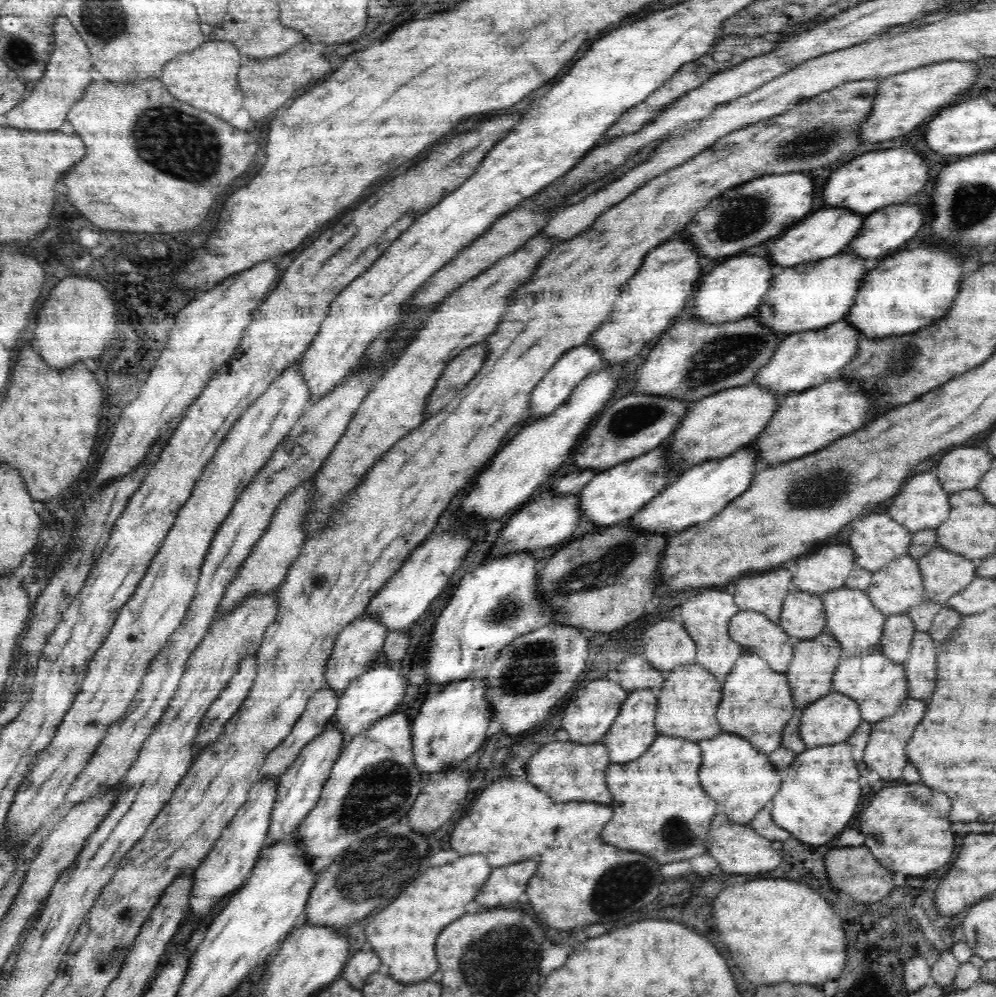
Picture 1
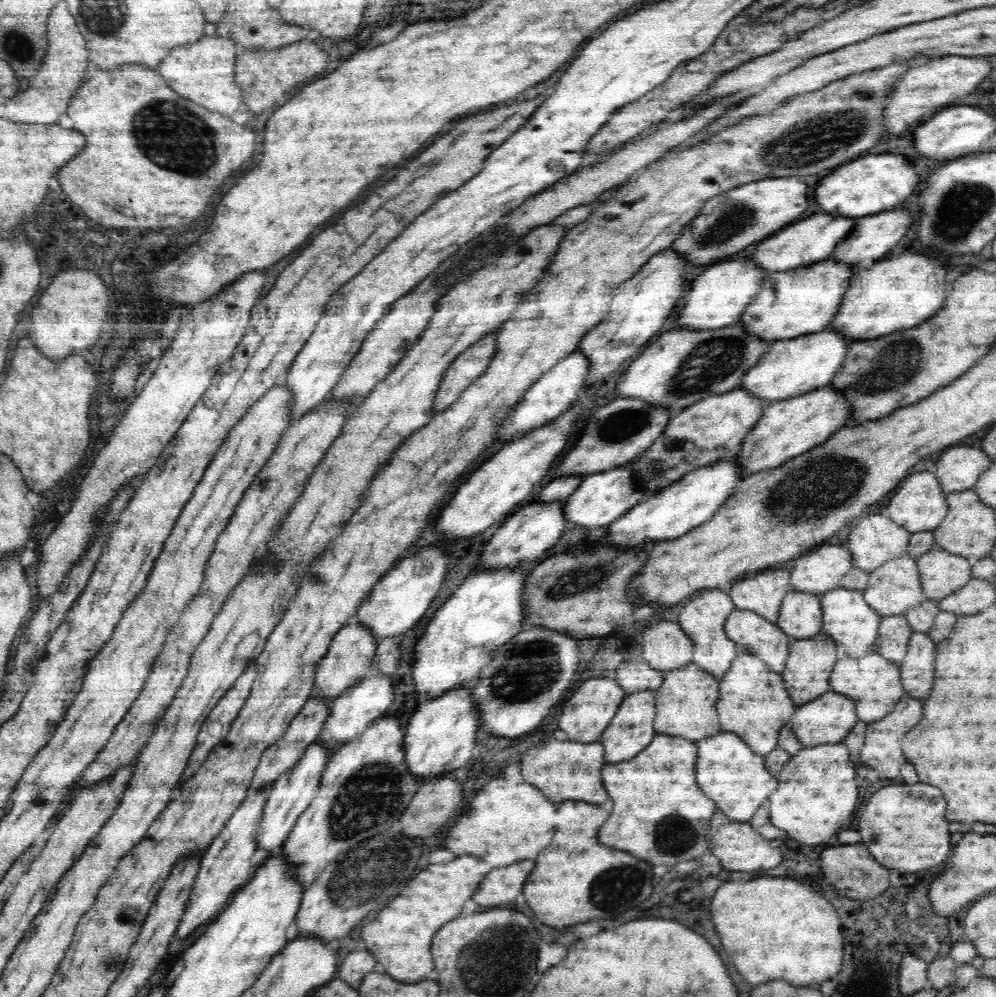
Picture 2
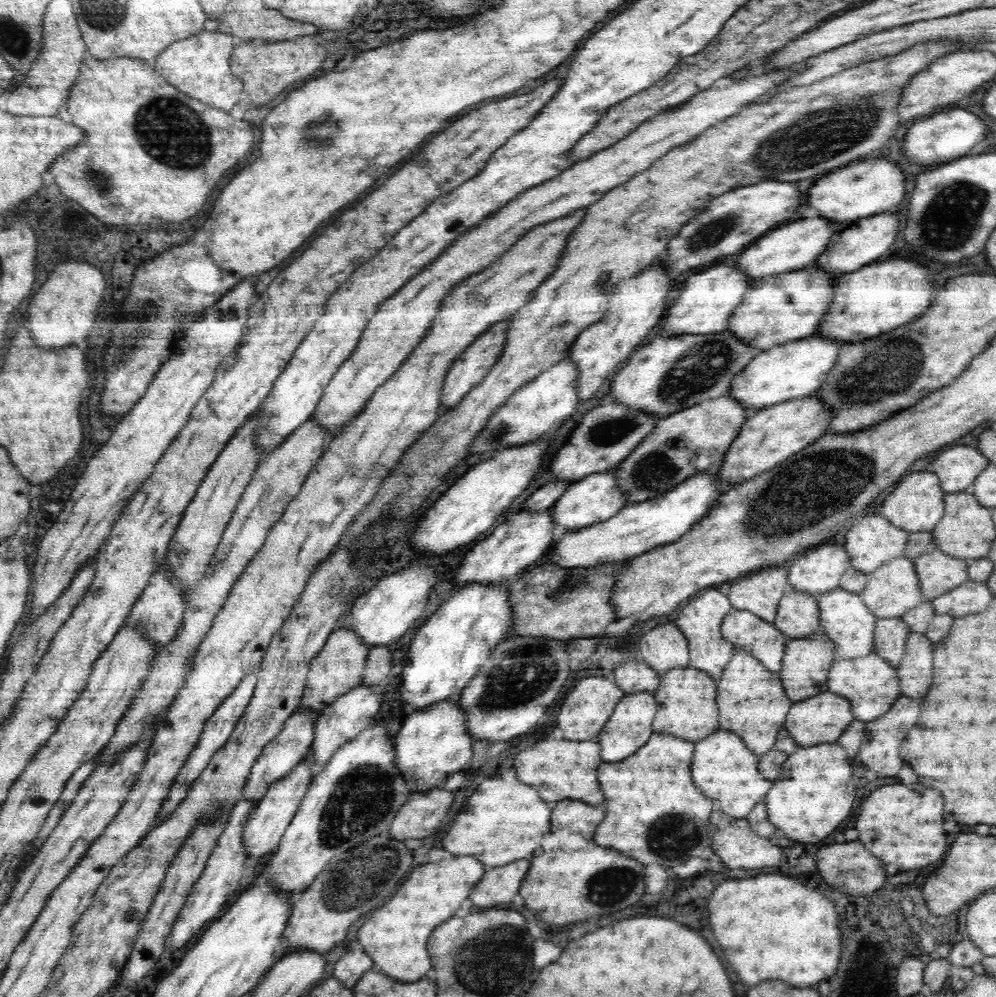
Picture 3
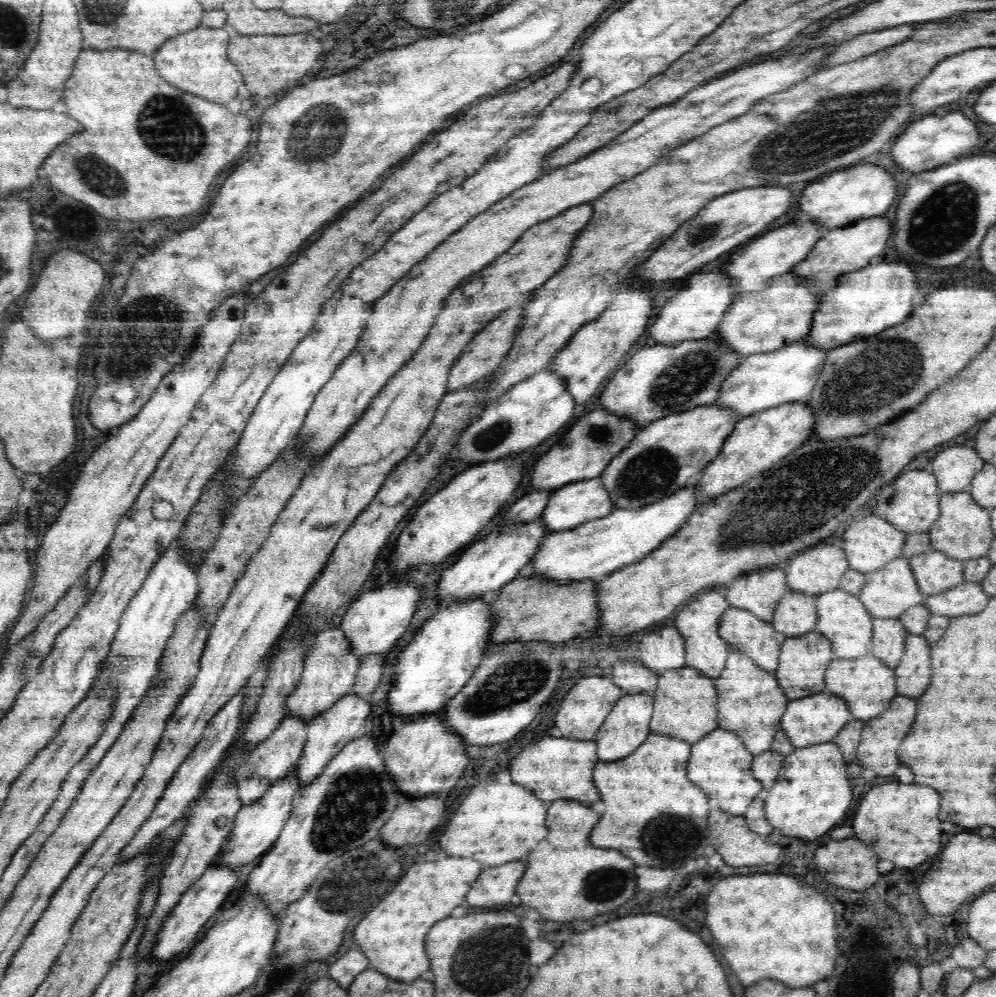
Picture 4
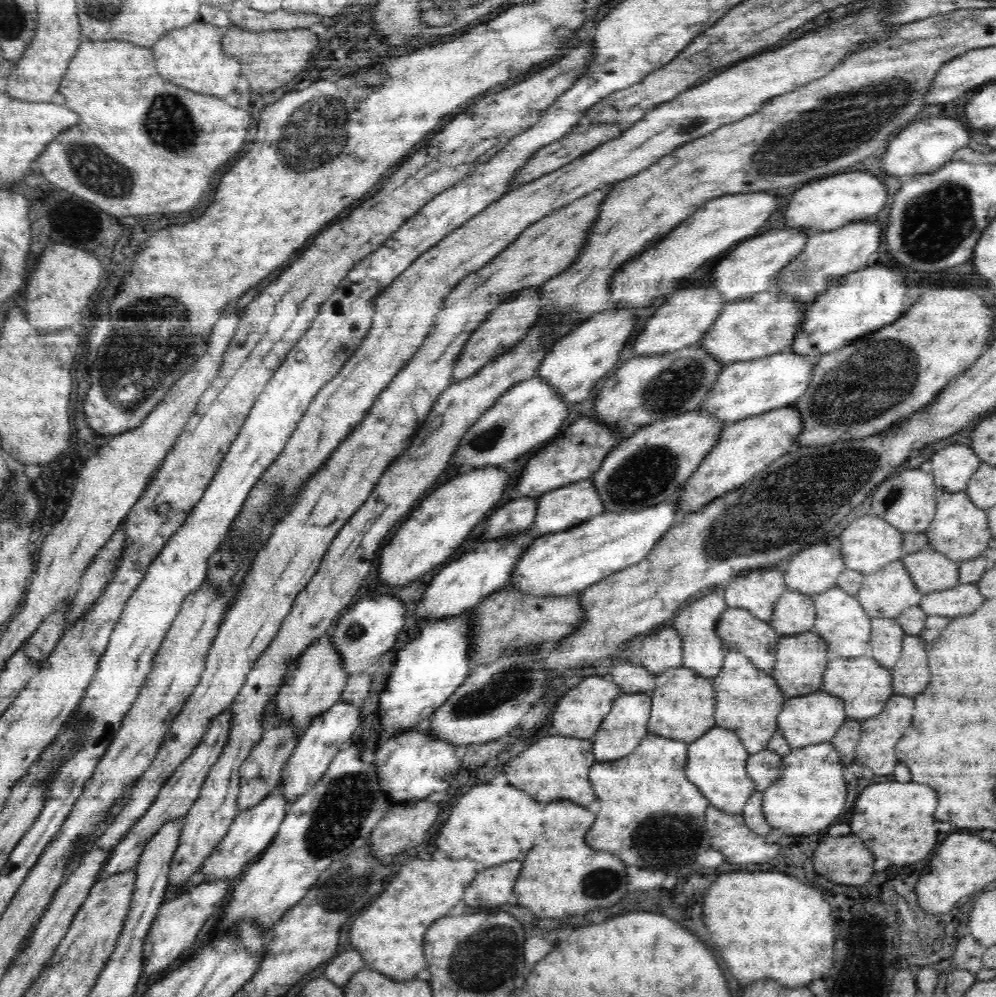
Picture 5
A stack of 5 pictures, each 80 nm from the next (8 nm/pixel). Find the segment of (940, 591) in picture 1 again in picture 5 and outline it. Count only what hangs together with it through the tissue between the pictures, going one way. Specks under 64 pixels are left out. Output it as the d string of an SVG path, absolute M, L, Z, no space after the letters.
M920 550L901 559L916 588L923 594L952 588L960 583L959 561L934 550Z

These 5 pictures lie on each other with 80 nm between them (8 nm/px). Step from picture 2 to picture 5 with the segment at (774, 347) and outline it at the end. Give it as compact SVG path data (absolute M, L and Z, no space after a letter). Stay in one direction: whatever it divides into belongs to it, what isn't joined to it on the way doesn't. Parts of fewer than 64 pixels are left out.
M786 348L767 357L728 363L720 370L718 381L698 410L716 415L716 419L724 424L793 406L807 392L817 359L818 357L798 355Z

